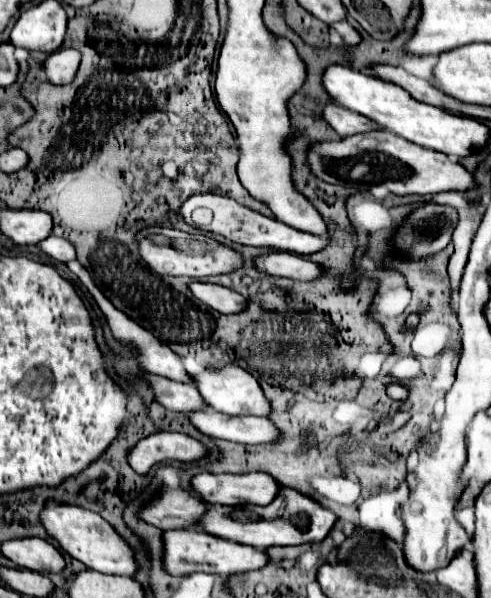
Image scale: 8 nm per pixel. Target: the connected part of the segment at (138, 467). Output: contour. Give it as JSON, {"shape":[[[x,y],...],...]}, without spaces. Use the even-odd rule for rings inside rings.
{"shape":[[[152,433],[128,449],[128,465],[136,473],[148,473],[154,463],[166,459],[194,461],[206,455],[206,447],[184,433]]]}

